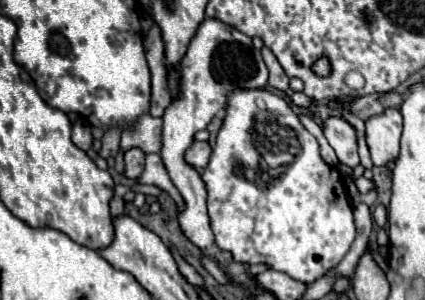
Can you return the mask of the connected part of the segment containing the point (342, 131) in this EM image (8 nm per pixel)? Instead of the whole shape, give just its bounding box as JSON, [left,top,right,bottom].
[322,117,358,167]

